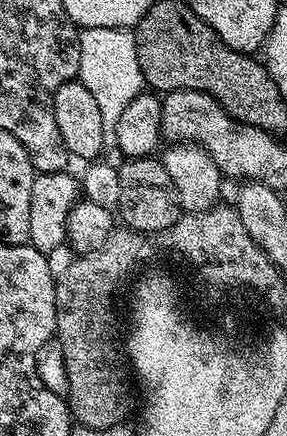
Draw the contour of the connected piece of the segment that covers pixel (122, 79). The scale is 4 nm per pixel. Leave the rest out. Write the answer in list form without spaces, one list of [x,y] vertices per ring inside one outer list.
[[[83,28],[79,32],[79,82],[86,85],[97,100],[102,116],[102,137],[105,150],[117,148],[116,126],[132,99],[145,88],[141,65],[138,64],[135,34],[128,29]]]

